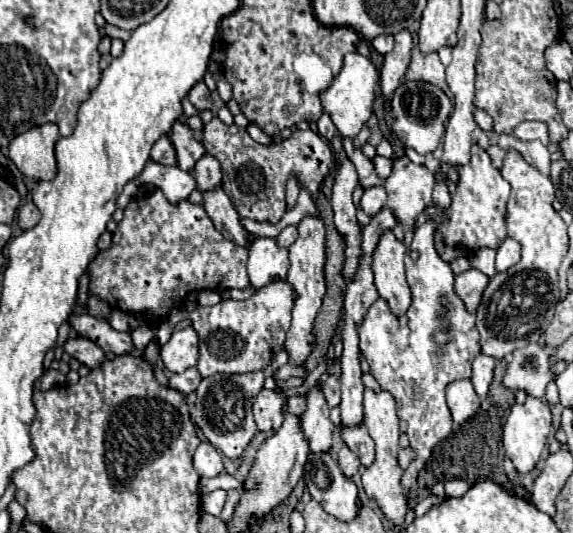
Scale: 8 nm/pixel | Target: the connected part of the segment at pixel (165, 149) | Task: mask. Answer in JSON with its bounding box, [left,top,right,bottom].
[151,135,177,165]

